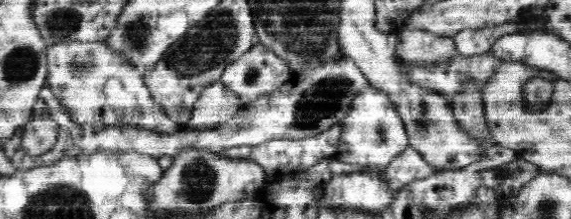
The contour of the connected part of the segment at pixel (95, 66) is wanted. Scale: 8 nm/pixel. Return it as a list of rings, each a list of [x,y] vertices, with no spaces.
[[[110,38],[95,42],[71,41],[47,49],[46,67],[50,89],[66,113],[78,124],[136,127],[172,134],[176,124],[164,113],[142,77],[142,70],[130,58],[110,47]]]

